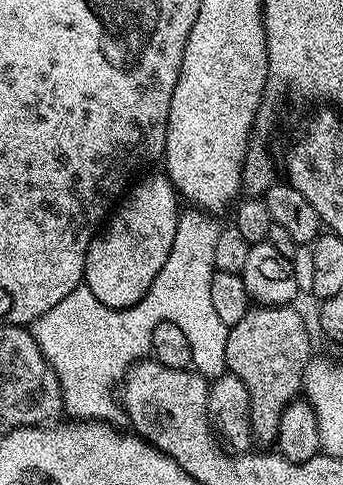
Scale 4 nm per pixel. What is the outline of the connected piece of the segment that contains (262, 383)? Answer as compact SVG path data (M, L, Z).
M288 304L251 306L227 334L225 367L247 386L253 439L261 446L276 445L283 410L302 395L307 380L311 359L309 328L295 309Z

